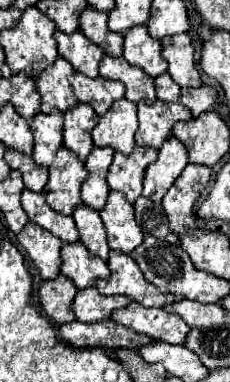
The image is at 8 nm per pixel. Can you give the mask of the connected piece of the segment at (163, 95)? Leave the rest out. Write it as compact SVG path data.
M168 73L154 79L156 81L156 95L164 103L176 103L180 99L180 87L168 77Z

